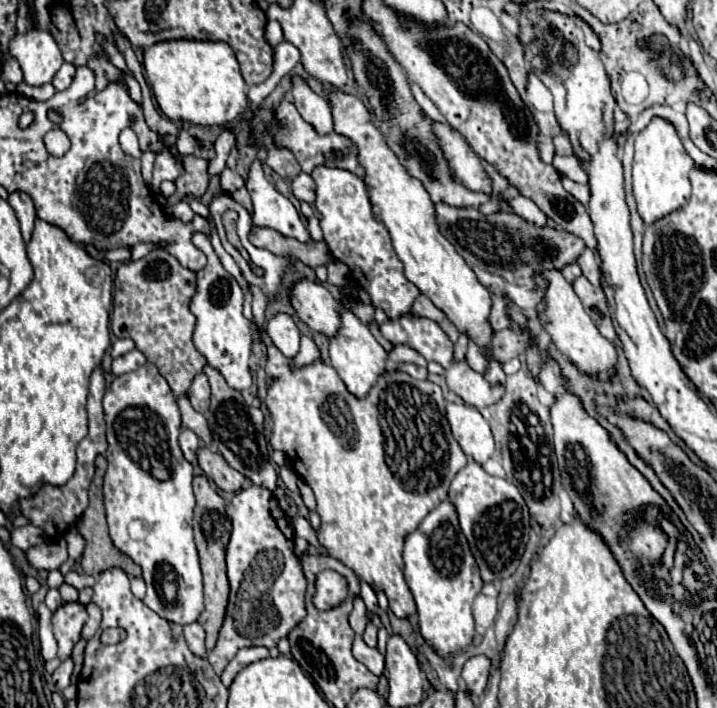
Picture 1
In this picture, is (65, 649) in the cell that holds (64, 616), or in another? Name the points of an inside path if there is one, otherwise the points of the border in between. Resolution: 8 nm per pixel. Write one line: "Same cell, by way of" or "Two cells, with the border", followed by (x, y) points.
Same cell, by way of (61, 636)

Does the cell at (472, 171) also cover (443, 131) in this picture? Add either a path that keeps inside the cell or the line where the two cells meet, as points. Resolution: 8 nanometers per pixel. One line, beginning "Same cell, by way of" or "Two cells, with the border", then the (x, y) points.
Same cell, by way of (459, 151)

